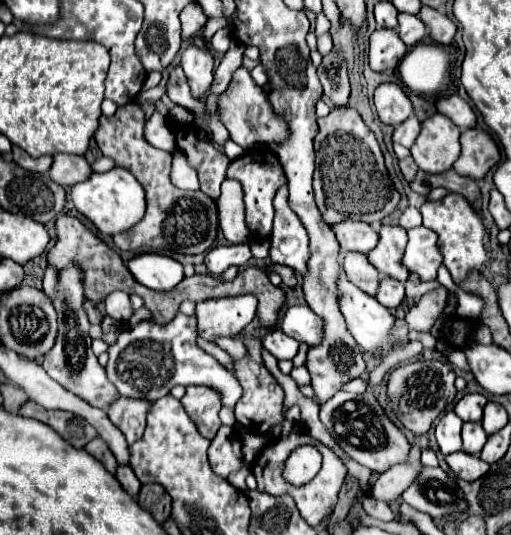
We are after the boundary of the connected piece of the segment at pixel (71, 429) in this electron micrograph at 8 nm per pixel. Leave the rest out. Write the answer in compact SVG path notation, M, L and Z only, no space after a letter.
M34 401L24 403L18 413L22 417L32 417L32 419L38 419L38 421L50 425L62 439L66 439L76 449L84 449L84 445L98 435L96 429L92 429L92 425L88 425L84 419L76 417L74 413L48 411L42 405L36 405Z

